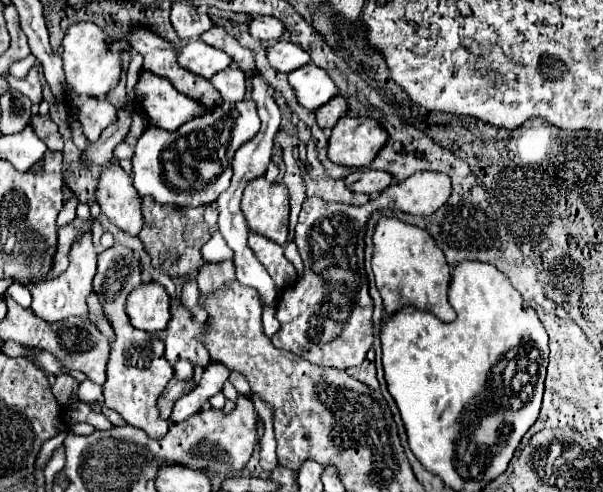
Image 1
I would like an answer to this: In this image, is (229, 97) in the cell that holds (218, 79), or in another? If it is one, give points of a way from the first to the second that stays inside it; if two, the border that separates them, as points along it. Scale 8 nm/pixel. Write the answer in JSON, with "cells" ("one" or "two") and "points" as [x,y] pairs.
{"cells":"one","points":[[224,88]]}

